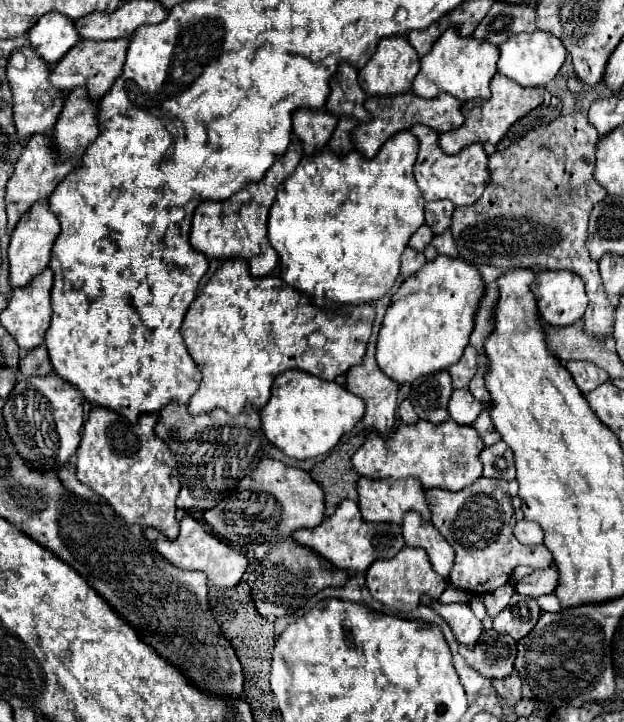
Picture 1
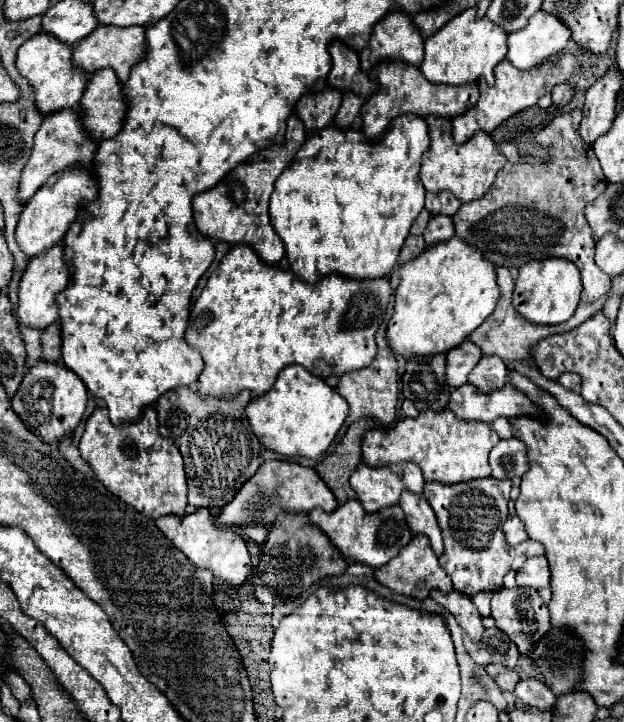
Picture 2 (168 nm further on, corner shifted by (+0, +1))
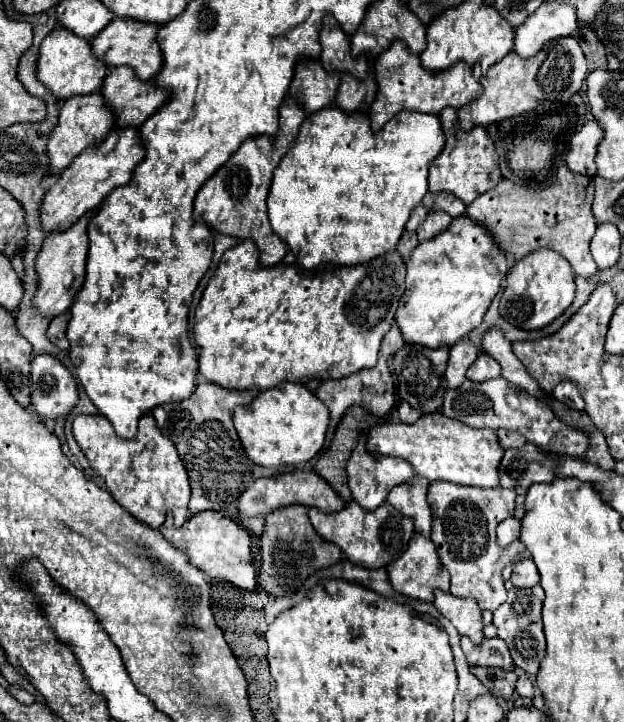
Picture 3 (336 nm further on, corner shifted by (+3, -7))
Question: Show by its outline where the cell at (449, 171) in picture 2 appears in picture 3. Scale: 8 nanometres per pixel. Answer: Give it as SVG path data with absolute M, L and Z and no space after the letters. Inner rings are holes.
M445 108L445 112L439 114L439 122L445 132L445 146L439 156L429 164L429 192L449 192L465 204L471 204L477 196L495 188L497 182L503 178L499 170L497 150L489 140L485 128L477 126L469 132L461 132L455 108Z

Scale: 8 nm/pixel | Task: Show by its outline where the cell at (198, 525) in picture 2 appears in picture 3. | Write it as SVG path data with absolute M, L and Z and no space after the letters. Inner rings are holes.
M201 512L201 516L191 516L181 528L173 528L173 516L169 514L159 530L177 550L187 554L195 568L209 574L213 580L231 582L241 590L255 590L257 574L251 556L251 536L235 520L219 512Z

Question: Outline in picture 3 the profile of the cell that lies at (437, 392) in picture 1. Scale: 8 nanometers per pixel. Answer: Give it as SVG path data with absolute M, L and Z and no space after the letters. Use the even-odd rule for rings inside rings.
M405 344L395 354L395 376L397 376L399 396L405 402L409 402L413 408L417 408L421 414L431 414L441 410L443 394L447 390L445 376L443 376L447 366L447 356L449 356L449 348L427 350L427 348L413 348L411 344Z

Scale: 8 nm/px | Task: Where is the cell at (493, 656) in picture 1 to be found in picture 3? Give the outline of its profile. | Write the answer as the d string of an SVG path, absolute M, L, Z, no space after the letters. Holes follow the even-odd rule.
M461 638L461 648L467 656L467 662L471 666L481 666L481 668L499 668L509 672L513 668L511 664L511 654L501 638L485 638L479 646L473 646L469 638Z

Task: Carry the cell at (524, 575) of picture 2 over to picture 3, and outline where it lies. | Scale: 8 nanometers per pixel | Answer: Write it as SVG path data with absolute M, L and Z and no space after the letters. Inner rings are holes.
M531 558L521 560L511 574L511 582L517 588L533 588L539 584L539 570Z

